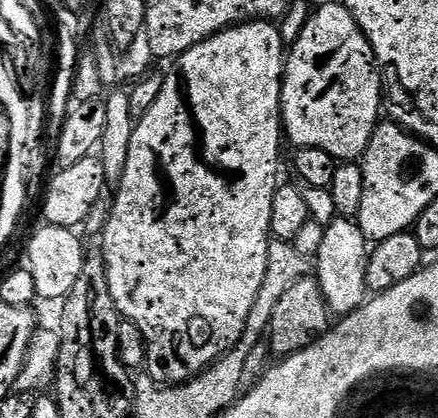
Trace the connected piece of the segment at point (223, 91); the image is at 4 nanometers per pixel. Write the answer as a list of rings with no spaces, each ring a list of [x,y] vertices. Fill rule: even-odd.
[[[254,20],[251,22],[242,22],[238,25],[229,27],[228,30],[220,30],[220,32],[209,38],[205,42],[201,42],[198,46],[192,46],[189,51],[180,55],[172,63],[173,71],[164,75],[162,91],[159,92],[158,98],[151,108],[146,110],[146,114],[136,119],[133,135],[129,138],[129,147],[125,150],[125,167],[121,170],[121,183],[117,186],[117,195],[113,198],[113,207],[109,210],[109,219],[105,222],[105,231],[101,234],[101,255],[100,261],[105,267],[105,275],[107,276],[107,284],[111,292],[111,300],[115,300],[115,308],[120,312],[124,321],[135,324],[135,328],[139,328],[139,332],[145,337],[145,349],[147,351],[147,373],[158,384],[165,386],[179,386],[182,383],[189,382],[197,375],[204,373],[218,358],[223,357],[230,349],[232,349],[240,337],[243,336],[244,325],[247,324],[247,318],[251,313],[251,308],[255,305],[256,297],[263,285],[263,278],[269,272],[267,270],[268,262],[268,246],[271,239],[269,233],[269,225],[271,224],[271,200],[275,196],[279,185],[277,179],[277,165],[281,162],[281,142],[283,143],[283,127],[281,124],[281,77],[285,74],[285,60],[287,57],[287,47],[283,44],[283,40],[279,36],[277,26],[269,20]]]

